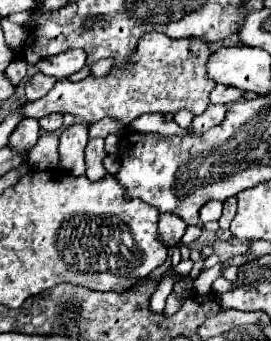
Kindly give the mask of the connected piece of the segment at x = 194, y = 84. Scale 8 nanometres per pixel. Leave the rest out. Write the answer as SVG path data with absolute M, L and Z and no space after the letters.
M148 32L138 40L136 52L122 66L112 66L106 76L88 76L80 82L60 80L50 96L28 102L22 108L24 118L44 118L52 112L72 114L86 124L94 124L104 116L114 116L124 124L148 112L176 114L188 108L192 114L202 114L210 104L210 92L216 86L206 74L206 63L211 55L210 44L196 38L174 40L160 32Z

